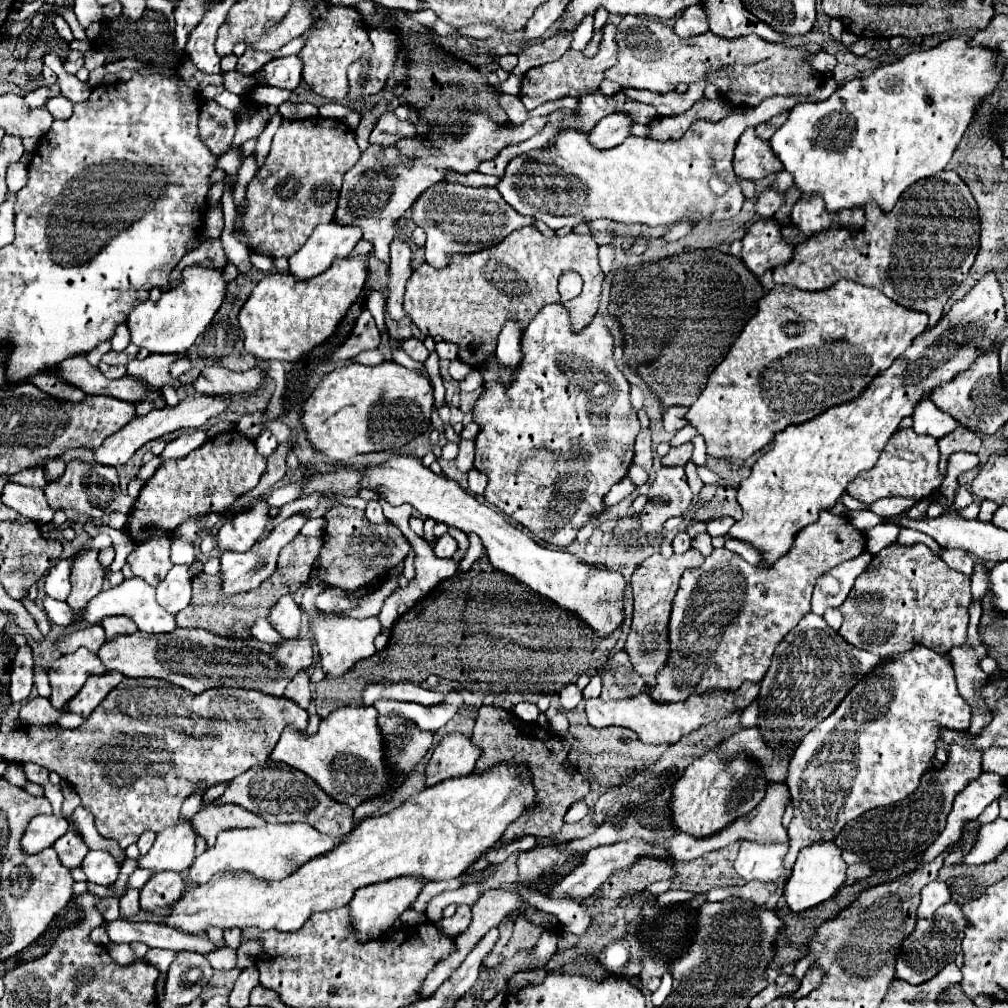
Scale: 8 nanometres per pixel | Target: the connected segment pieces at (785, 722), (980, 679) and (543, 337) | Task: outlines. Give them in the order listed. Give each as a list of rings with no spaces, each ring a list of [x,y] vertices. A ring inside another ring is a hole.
[[[809,612],[781,640],[781,644],[777,646],[777,650],[773,654],[773,662],[771,662],[765,678],[763,678],[761,692],[759,692],[759,722],[757,722],[757,726],[763,730],[765,738],[773,746],[777,746],[779,742],[787,742],[787,740],[791,740],[791,742],[803,740],[803,736],[819,720],[823,720],[827,714],[831,714],[837,708],[837,704],[845,698],[845,694],[853,688],[853,684],[857,684],[861,680],[861,676],[865,676],[881,660],[883,660],[881,656],[875,656],[871,652],[865,652],[865,650],[851,646],[821,616]]]
[[[973,602],[969,606],[969,614],[971,614],[971,620],[969,620],[967,644],[961,648],[953,648],[949,654],[953,658],[959,692],[973,710],[973,722],[971,722],[969,730],[971,730],[971,734],[975,734],[991,720],[991,714],[989,714],[985,702],[979,698],[979,688],[987,680],[987,674],[981,672],[981,668],[979,668],[979,660],[983,656],[987,656],[987,650],[977,634],[977,626],[979,626],[979,618],[981,618],[981,602]]]
[[[547,304],[543,306],[537,316],[529,322],[523,338],[521,338],[521,352],[523,352],[523,360],[521,364],[513,370],[513,382],[509,386],[503,386],[499,380],[499,374],[503,372],[503,368],[497,362],[497,356],[491,354],[485,360],[485,366],[479,366],[479,372],[483,376],[483,394],[477,398],[475,406],[473,406],[473,420],[479,424],[479,434],[475,438],[475,468],[479,472],[483,472],[489,478],[489,484],[485,488],[485,500],[495,504],[499,510],[503,510],[509,518],[513,518],[515,522],[519,522],[523,528],[527,528],[533,536],[537,536],[543,542],[549,542],[553,546],[569,546],[575,536],[577,530],[589,520],[589,516],[593,512],[605,512],[603,506],[603,496],[609,492],[609,488],[619,482],[621,478],[625,478],[631,462],[633,462],[633,442],[635,436],[639,432],[639,418],[637,412],[631,406],[631,396],[629,396],[629,382],[627,378],[619,372],[617,364],[615,364],[615,338],[609,332],[609,328],[603,322],[603,314],[601,310],[597,310],[597,314],[593,316],[593,322],[589,326],[585,326],[585,330],[575,332],[571,326],[571,318],[569,312],[565,312],[565,306],[561,304]]]

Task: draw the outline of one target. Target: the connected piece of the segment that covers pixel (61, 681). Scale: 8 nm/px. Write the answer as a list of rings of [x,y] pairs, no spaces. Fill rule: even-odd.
[[[79,648],[73,654],[59,656],[49,666],[49,684],[51,684],[51,704],[61,708],[67,700],[71,700],[85,684],[87,676],[107,672],[97,654],[87,648]]]

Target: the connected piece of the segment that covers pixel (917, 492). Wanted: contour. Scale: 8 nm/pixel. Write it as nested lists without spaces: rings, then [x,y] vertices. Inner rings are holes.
[[[901,428],[889,438],[877,464],[867,472],[857,474],[857,478],[849,482],[847,494],[863,504],[873,504],[875,500],[885,496],[905,496],[905,498],[923,500],[939,492],[941,484],[943,484],[943,476],[939,472],[937,440],[929,436],[919,436],[915,434],[913,428]]]

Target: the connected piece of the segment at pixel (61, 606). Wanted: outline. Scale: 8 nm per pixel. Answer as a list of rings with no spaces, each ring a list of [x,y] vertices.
[[[45,598],[45,612],[53,624],[71,626],[73,624],[73,610],[69,610],[67,602],[59,602],[53,598]]]

